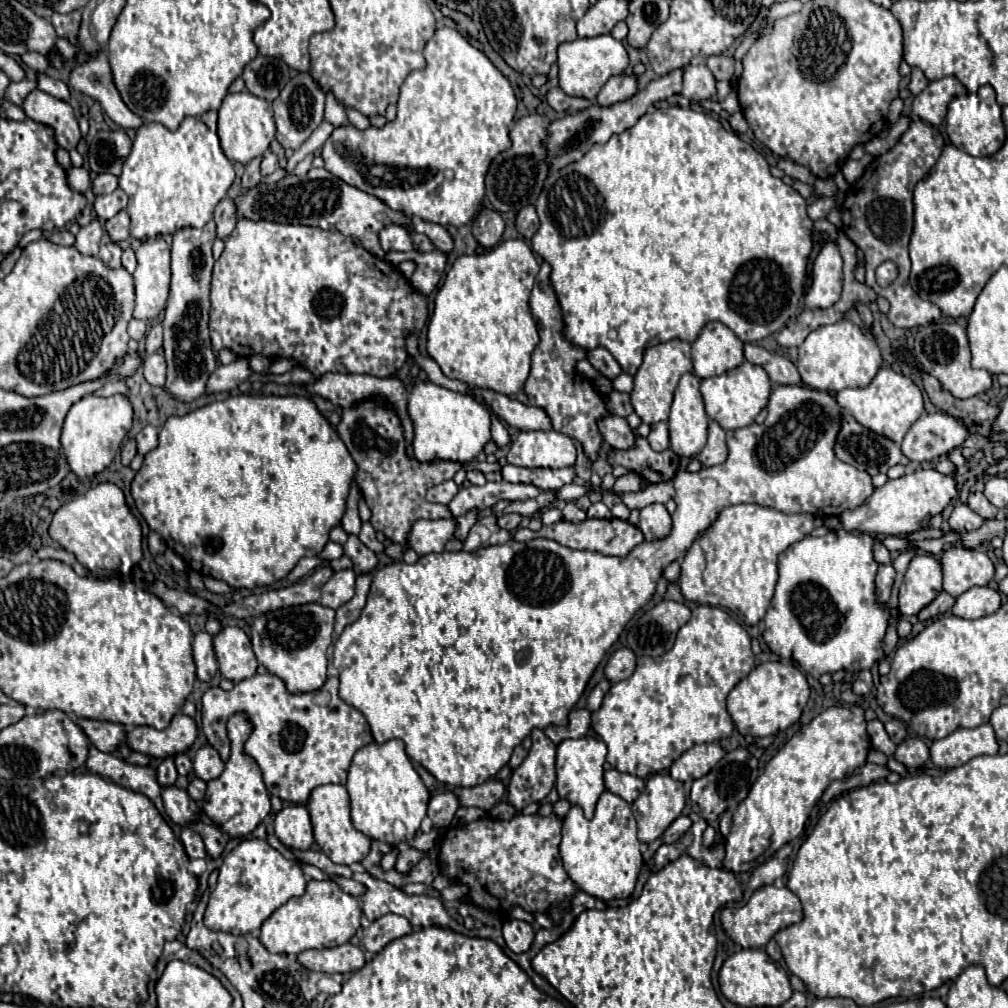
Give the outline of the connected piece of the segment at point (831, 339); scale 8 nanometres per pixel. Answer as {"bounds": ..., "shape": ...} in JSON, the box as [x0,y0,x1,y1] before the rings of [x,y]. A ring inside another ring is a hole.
{"bounds":[796,320,882,394],"shape":[[[840,320],[830,326],[820,326],[806,336],[804,344],[798,348],[796,368],[804,384],[808,384],[814,390],[824,390],[834,394],[844,388],[868,386],[876,376],[880,364],[882,364],[882,356],[876,340],[866,336],[850,320]]]}

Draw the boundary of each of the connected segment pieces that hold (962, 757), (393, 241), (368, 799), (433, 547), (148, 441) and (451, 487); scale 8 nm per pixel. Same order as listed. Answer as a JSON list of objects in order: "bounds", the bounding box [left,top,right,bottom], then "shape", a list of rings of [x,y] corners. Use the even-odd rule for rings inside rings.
[{"bounds":[930,724,998,768],"shape":[[[990,724],[978,728],[958,728],[946,738],[930,744],[930,760],[938,768],[956,768],[982,754],[998,754],[998,740]]]},{"bounds":[380,226,412,252],"shape":[[[386,226],[380,232],[380,244],[384,252],[410,252],[412,250],[412,240],[410,234],[406,232],[406,228],[400,226]]]},{"bounds":[346,740,430,844],"shape":[[[390,740],[384,744],[372,742],[372,744],[360,748],[350,762],[346,790],[348,790],[350,802],[352,802],[350,806],[352,806],[354,828],[360,830],[362,834],[366,834],[374,840],[382,840],[386,844],[398,844],[396,837],[410,842],[416,836],[420,822],[428,810],[430,792],[424,786],[418,772],[414,770],[410,758],[406,756],[402,740]],[[392,822],[394,822],[395,836],[392,834]]]},{"bounds":[410,520,456,556],"shape":[[[420,520],[412,526],[410,532],[410,546],[416,550],[418,556],[430,552],[442,552],[444,544],[454,536],[456,520]]]},{"bounds":[136,426,158,454],"shape":[[[144,426],[138,434],[136,434],[136,442],[138,442],[138,454],[148,454],[148,450],[152,450],[152,446],[156,446],[156,434],[158,430],[154,426]]]},{"bounds":[426,480,458,504],"shape":[[[446,480],[446,482],[442,482],[442,484],[436,484],[436,486],[432,486],[432,488],[428,490],[426,498],[428,498],[430,502],[448,504],[448,502],[450,502],[450,500],[456,496],[456,492],[458,492],[458,486],[456,486],[456,482],[454,482],[454,480]]]}]

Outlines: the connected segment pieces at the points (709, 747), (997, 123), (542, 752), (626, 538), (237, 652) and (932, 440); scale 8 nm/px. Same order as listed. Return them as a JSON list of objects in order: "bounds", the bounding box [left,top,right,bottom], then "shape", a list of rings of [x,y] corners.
[{"bounds":[670,744,724,782],"shape":[[[696,744],[678,756],[670,766],[670,776],[678,782],[692,782],[702,778],[716,766],[716,762],[724,756],[724,750],[718,744]]]},{"bounds":[946,86,1006,156],"shape":[[[992,86],[980,88],[974,96],[958,96],[950,102],[948,114],[946,114],[946,132],[950,142],[968,152],[970,156],[992,156],[1000,150],[1006,138],[1006,126],[1002,122],[1002,108],[996,102],[996,92]]]},{"bounds":[508,728,556,810],"shape":[[[538,728],[532,730],[532,748],[526,760],[512,772],[508,784],[508,802],[522,810],[532,802],[546,798],[556,782],[556,746]]]},{"bounds":[514,518,644,556],"shape":[[[586,518],[584,522],[578,522],[578,524],[560,520],[552,526],[542,526],[538,532],[532,532],[530,528],[518,528],[516,534],[514,534],[514,540],[518,540],[518,542],[528,542],[528,540],[534,540],[534,538],[550,538],[550,540],[556,540],[558,544],[568,546],[568,548],[594,550],[594,552],[602,552],[602,554],[608,554],[608,556],[626,556],[636,544],[644,542],[644,536],[636,526],[628,524],[626,520],[618,520],[618,518],[608,518],[608,520]]]},{"bounds":[214,626,258,682],"shape":[[[228,626],[222,628],[214,640],[214,652],[218,660],[220,674],[232,682],[240,682],[256,674],[258,662],[250,646],[250,638],[244,630]]]},{"bounds":[902,414,968,462],"shape":[[[924,414],[920,416],[902,440],[902,454],[914,462],[930,462],[946,456],[950,450],[964,444],[968,438],[966,426],[944,414]]]}]

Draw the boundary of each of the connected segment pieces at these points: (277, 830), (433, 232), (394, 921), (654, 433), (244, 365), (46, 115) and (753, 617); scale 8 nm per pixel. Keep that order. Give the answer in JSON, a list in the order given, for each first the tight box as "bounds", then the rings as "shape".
[{"bounds":[274,804,314,850],"shape":[[[294,804],[282,808],[274,820],[274,834],[288,848],[308,850],[314,842],[314,834],[306,806]]]},{"bounds":[412,218,454,252],"shape":[[[418,218],[416,222],[412,222],[412,230],[424,232],[438,252],[450,252],[454,248],[454,238],[450,236],[448,228],[444,228],[440,224],[434,224],[434,222]]]},{"bounds":[362,914,412,954],"shape":[[[384,914],[380,918],[376,918],[374,922],[370,922],[364,930],[362,930],[362,944],[368,952],[376,954],[380,952],[388,942],[402,938],[404,934],[410,934],[412,926],[404,916],[398,914]]]},{"bounds":[646,422,670,452],"shape":[[[666,422],[652,424],[650,426],[650,434],[648,434],[646,440],[650,442],[652,450],[656,450],[656,452],[670,448],[670,442],[668,442],[668,424]]]},{"bounds":[206,358,254,392],"shape":[[[236,358],[232,364],[218,366],[216,372],[208,380],[206,392],[230,392],[238,388],[246,378],[250,378],[254,372],[248,364],[248,358]]]},{"bounds":[22,88,80,150],"shape":[[[36,88],[26,96],[22,110],[34,122],[52,126],[58,146],[62,146],[66,150],[76,148],[76,144],[80,140],[80,128],[78,128],[76,116],[68,102],[62,102]]]},{"bounds":[680,504,822,626],"shape":[[[758,504],[728,506],[682,558],[680,592],[688,602],[728,608],[746,626],[754,626],[764,618],[774,596],[778,554],[822,525],[822,519],[812,514],[784,514]]]}]

